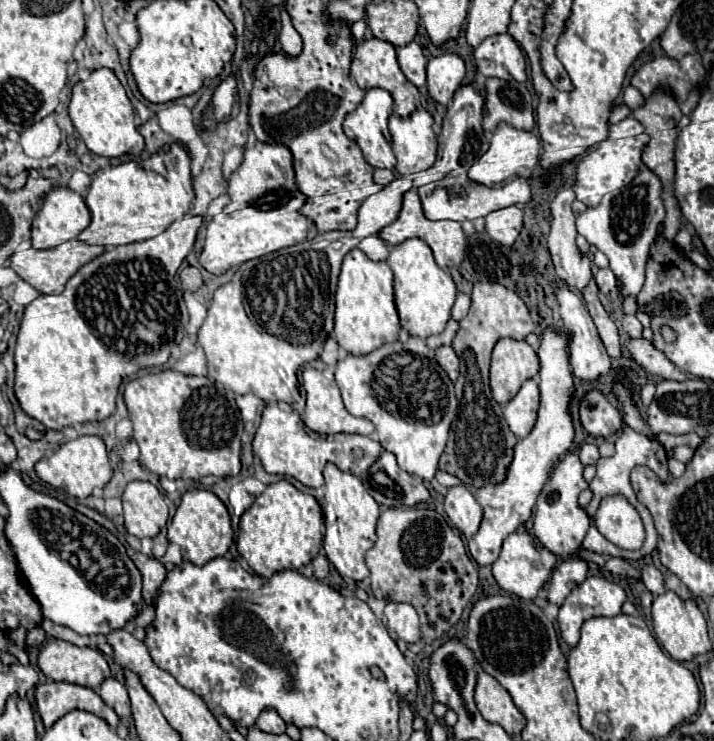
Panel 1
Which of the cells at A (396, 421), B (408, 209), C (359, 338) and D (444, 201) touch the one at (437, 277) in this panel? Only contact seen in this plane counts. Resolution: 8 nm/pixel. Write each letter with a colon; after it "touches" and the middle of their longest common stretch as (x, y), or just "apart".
A: touches (418, 337)
B: touches (429, 248)
C: touches (393, 293)
D: apart

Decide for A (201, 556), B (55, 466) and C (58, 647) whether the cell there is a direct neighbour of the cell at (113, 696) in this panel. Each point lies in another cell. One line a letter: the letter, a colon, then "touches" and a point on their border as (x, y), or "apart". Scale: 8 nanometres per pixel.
A: apart
B: apart
C: touches (102, 682)

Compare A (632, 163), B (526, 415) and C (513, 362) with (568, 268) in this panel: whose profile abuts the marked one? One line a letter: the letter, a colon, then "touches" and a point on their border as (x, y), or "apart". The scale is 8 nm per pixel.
A: touches (574, 193)
B: apart
C: apart

